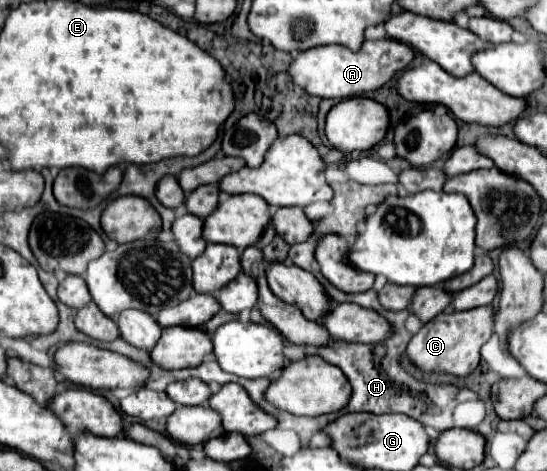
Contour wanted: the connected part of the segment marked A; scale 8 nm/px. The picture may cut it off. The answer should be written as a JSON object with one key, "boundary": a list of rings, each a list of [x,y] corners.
{"boundary":[[[393,39],[363,41],[359,51],[351,51],[343,45],[321,45],[301,51],[287,67],[287,75],[291,77],[293,85],[299,85],[309,95],[321,99],[347,99],[379,89],[397,71],[405,69],[411,63],[411,59],[413,59],[411,47]]]}

